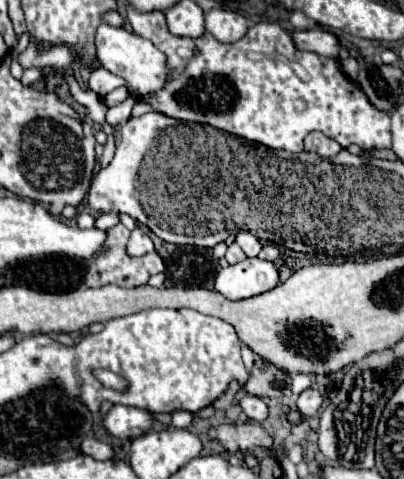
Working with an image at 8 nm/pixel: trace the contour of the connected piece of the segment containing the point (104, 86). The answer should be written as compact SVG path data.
M94 67L94 71L90 73L90 79L88 79L88 87L92 91L96 91L100 97L104 97L106 93L110 93L112 89L116 89L120 85L124 85L124 79L120 79L118 75L112 75L104 67Z

